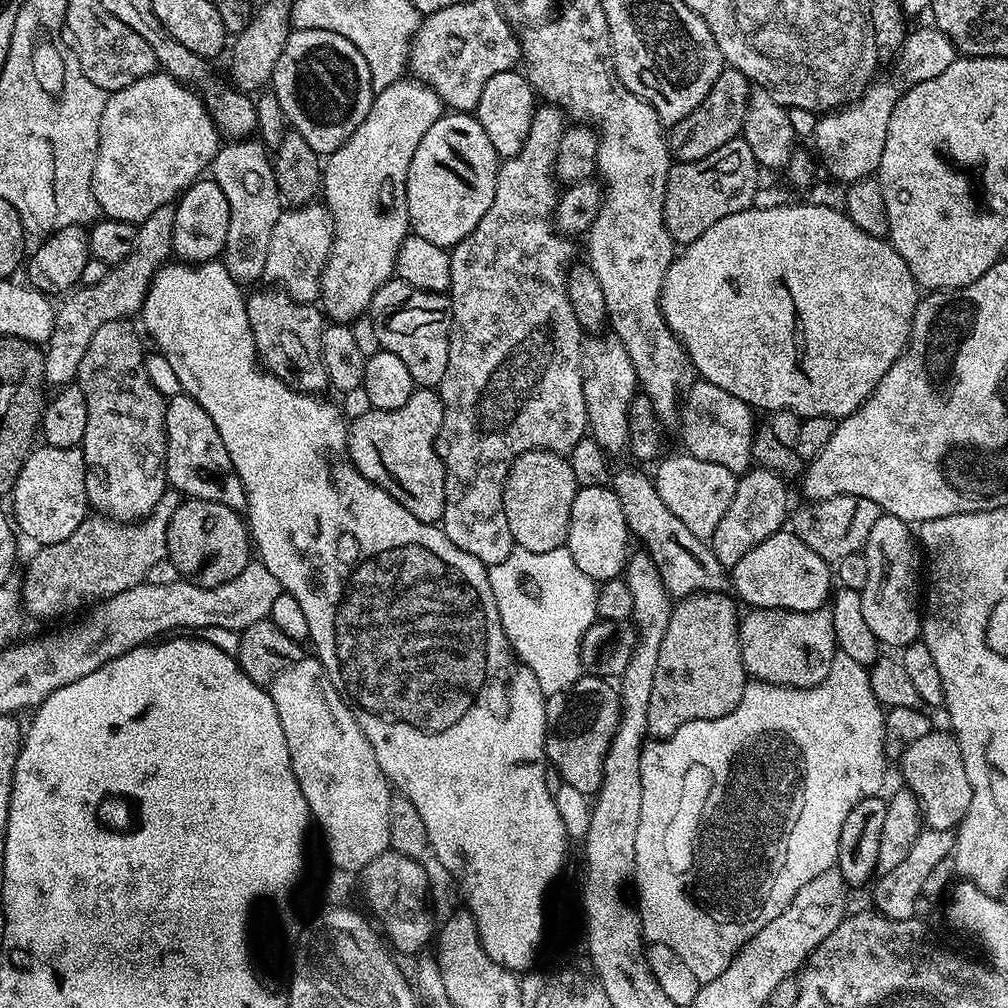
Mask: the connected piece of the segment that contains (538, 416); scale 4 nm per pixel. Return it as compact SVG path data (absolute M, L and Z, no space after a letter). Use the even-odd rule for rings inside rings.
M541 103L536 109L530 134L526 134L526 142L518 154L507 157L496 169L496 189L494 202L490 202L490 210L482 214L482 222L474 226L474 230L460 244L451 249L450 278L452 287L450 299L452 301L452 333L448 336L448 361L446 374L438 386L440 401L444 407L440 435L436 437L436 451L444 463L444 477L446 478L446 502L444 503L444 519L442 527L446 538L458 546L458 550L466 550L466 554L474 554L485 566L501 564L510 558L513 550L510 522L506 522L504 509L504 483L512 463L522 454L535 448L545 448L548 452L567 454L574 450L574 446L588 432L588 415L586 414L586 398L584 397L584 373L586 371L586 333L580 327L578 318L574 314L574 306L568 297L566 277L568 269L573 263L572 244L568 236L556 231L550 217L555 213L558 199L558 181L556 179L556 155L558 142L562 142L562 134L566 127L566 117L554 104Z

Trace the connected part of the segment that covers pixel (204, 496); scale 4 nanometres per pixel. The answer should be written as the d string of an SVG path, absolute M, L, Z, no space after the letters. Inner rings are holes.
M183 394L167 397L164 405L166 410L166 474L168 483L181 497L194 500L209 500L222 506L230 506L237 510L247 509L246 490L234 470L234 462L230 462L230 454L226 454L226 446L222 446L222 434L218 434L218 426L202 410L194 398Z

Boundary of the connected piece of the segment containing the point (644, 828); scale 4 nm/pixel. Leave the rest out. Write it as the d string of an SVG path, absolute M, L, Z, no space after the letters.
M838 650L834 656L830 674L821 684L812 688L783 688L780 684L748 682L745 693L732 713L716 721L690 721L677 730L673 736L653 739L645 743L640 754L640 777L642 778L642 818L638 818L638 838L634 838L634 858L636 871L636 900L640 913L640 931L647 943L670 946L673 957L684 963L684 968L696 979L696 982L713 980L730 966L738 950L766 922L778 918L786 906L818 874L831 872L837 867L836 859L840 853L840 835L842 822L846 814L854 810L858 802L868 796L880 796L880 787L884 784L884 718L885 709L876 701L874 690L870 687L870 678L850 654Z

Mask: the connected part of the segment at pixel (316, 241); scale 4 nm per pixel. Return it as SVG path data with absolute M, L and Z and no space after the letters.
M323 203L301 204L281 211L278 222L274 222L274 231L270 233L270 251L266 254L266 270L263 279L279 286L288 293L290 298L298 302L316 304L320 300L320 275L332 249L333 235L332 216Z

